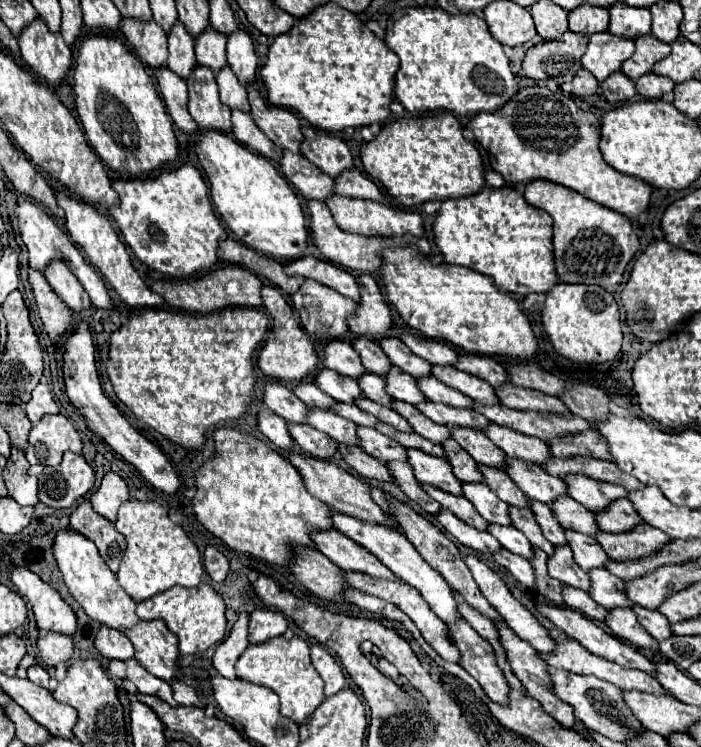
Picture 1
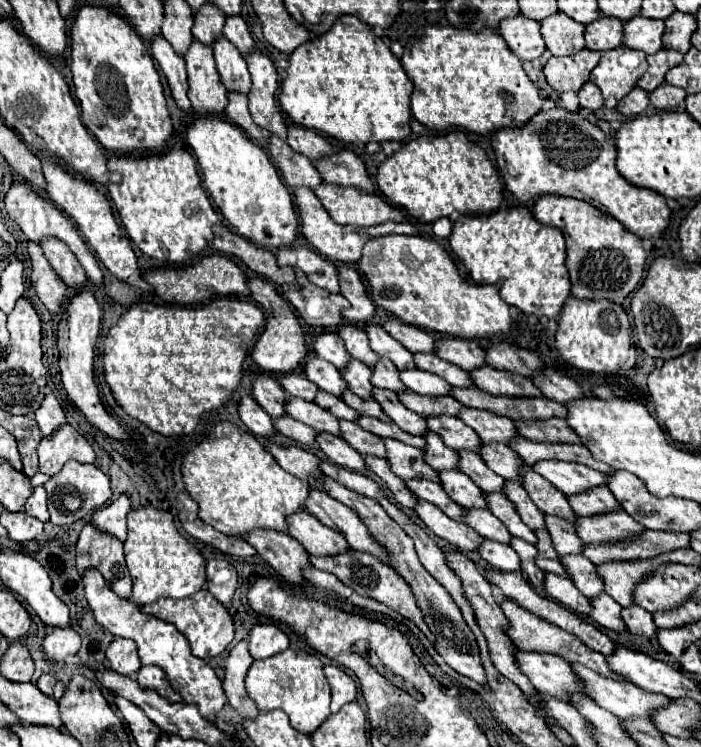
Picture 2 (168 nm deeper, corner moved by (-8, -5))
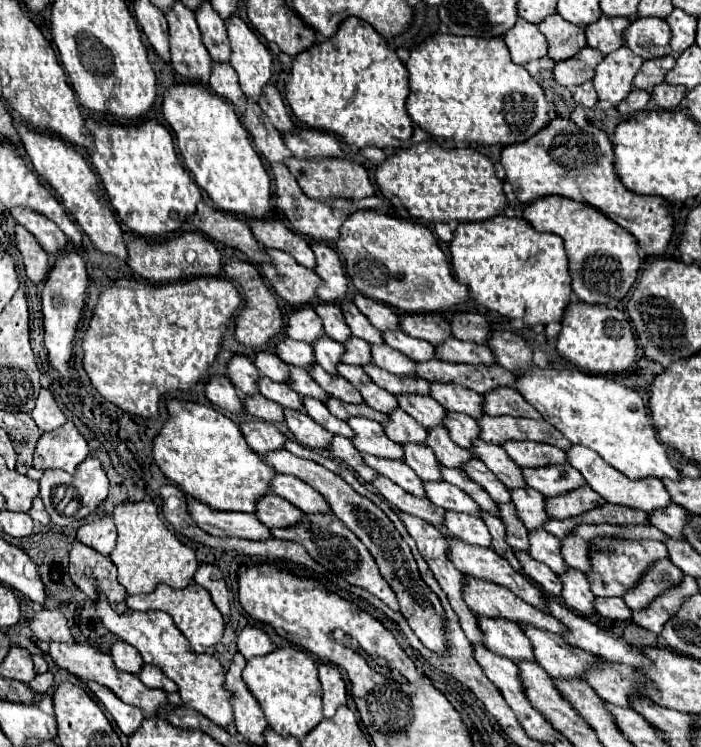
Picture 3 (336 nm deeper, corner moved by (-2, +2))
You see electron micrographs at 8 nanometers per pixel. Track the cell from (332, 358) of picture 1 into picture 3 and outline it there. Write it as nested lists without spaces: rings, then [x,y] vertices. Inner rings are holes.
[[[303,306],[289,314],[285,334],[293,340],[303,340],[311,344],[317,338],[321,338],[325,332],[321,326],[321,318],[315,314],[315,310],[311,306]]]

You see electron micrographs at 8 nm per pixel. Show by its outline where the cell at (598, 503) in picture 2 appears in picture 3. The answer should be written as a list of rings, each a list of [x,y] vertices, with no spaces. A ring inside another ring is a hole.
[[[539,466],[539,468],[521,468],[527,486],[535,488],[543,496],[559,496],[571,492],[585,484],[579,470],[573,466]]]

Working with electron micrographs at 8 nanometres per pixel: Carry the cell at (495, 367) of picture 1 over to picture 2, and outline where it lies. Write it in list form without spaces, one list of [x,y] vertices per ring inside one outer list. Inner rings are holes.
[[[437,339],[437,355],[465,371],[475,371],[475,369],[487,365],[485,349],[475,341]]]

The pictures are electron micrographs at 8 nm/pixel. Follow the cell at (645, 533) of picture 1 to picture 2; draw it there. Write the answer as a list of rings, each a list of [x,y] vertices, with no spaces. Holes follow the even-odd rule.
[[[611,511],[599,517],[579,517],[575,531],[583,541],[599,545],[599,541],[623,541],[623,537],[631,539],[635,533],[643,531],[643,525],[625,511]]]

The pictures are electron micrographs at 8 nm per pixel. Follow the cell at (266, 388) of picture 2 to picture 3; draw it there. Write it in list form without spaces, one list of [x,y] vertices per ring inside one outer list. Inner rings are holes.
[[[235,354],[233,358],[227,360],[227,378],[235,386],[239,394],[255,394],[257,392],[257,368],[253,362],[243,356]]]

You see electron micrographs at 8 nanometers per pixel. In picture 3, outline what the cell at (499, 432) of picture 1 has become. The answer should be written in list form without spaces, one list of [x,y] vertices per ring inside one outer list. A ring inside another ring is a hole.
[[[431,382],[431,396],[447,410],[455,410],[455,412],[465,412],[473,418],[483,416],[483,398],[459,384],[439,384],[439,382]]]

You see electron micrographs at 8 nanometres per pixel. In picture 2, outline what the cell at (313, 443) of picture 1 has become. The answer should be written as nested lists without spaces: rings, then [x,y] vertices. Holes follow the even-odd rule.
[[[287,415],[275,419],[275,429],[279,429],[281,435],[293,439],[295,443],[299,443],[303,447],[313,447],[315,437],[319,435],[313,427],[309,427],[305,423],[299,423],[299,421],[295,421],[293,417],[287,417]]]

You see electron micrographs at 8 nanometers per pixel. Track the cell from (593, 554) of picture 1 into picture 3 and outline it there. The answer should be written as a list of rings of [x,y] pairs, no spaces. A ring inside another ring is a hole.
[[[507,488],[511,494],[511,502],[515,504],[517,518],[527,526],[527,530],[537,530],[547,520],[545,514],[545,496],[537,494],[537,490],[523,488]]]

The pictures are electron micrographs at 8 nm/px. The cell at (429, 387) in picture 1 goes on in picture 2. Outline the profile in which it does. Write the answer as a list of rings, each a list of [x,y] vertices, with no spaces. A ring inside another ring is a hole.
[[[403,369],[401,371],[401,381],[405,383],[407,389],[419,393],[419,395],[431,395],[431,397],[443,397],[449,395],[451,385],[443,381],[437,375],[431,375],[421,369]]]

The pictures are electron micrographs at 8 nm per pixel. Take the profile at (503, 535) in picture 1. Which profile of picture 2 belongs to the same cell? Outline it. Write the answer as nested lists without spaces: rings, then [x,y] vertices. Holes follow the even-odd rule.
[[[467,509],[467,517],[465,517],[467,525],[471,525],[479,535],[499,541],[503,545],[509,545],[513,535],[509,533],[509,529],[489,511],[483,509]]]

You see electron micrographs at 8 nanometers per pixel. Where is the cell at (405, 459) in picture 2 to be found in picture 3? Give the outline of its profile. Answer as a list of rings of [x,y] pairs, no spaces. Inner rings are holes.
[[[349,418],[347,424],[355,432],[351,442],[359,452],[367,452],[379,458],[403,460],[403,448],[385,436],[379,422],[373,422],[367,418]]]

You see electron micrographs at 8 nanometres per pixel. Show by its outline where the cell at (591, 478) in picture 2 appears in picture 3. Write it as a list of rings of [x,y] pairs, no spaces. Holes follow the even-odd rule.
[[[507,440],[501,444],[509,458],[521,468],[537,468],[537,466],[547,466],[547,464],[565,464],[565,452],[561,448],[555,448],[551,444],[543,442],[531,442],[531,440]]]

